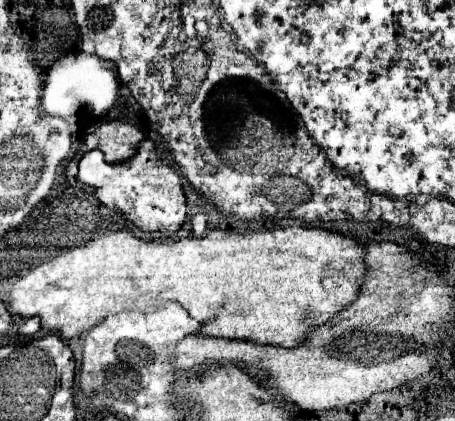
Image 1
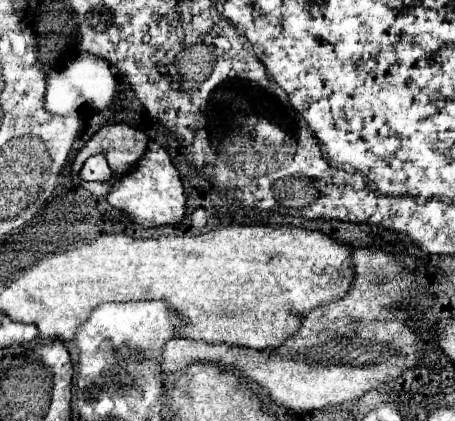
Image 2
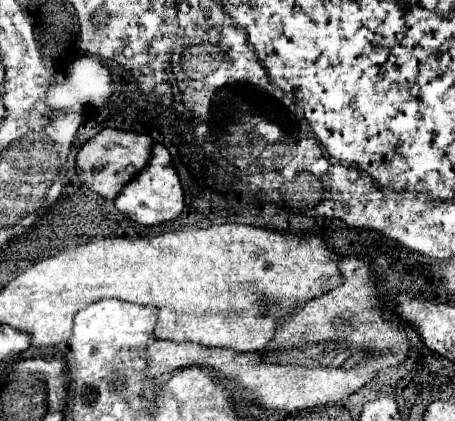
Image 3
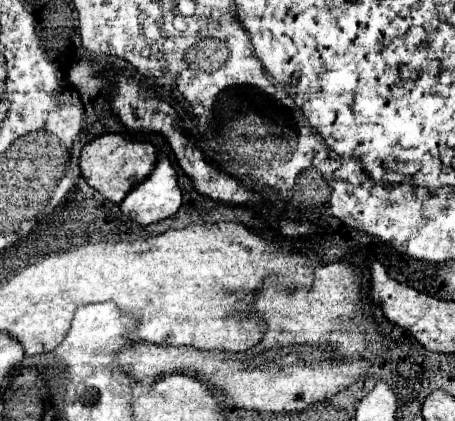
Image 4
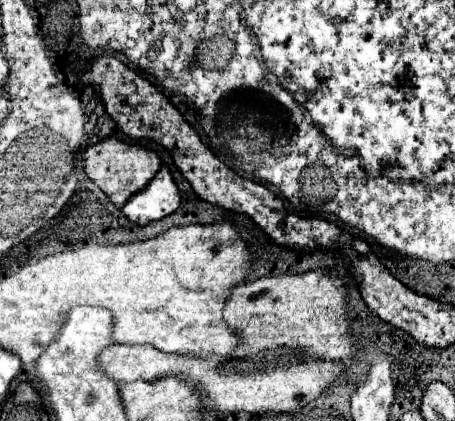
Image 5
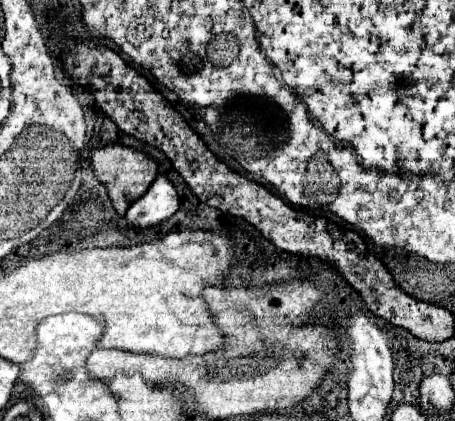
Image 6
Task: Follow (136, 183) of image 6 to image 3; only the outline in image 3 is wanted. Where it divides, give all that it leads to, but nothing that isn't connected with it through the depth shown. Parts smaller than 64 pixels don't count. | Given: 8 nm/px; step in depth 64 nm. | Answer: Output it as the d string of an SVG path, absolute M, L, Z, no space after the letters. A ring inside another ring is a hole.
M104 128L100 134L90 138L80 148L76 156L76 174L84 186L112 200L118 196L116 192L120 192L124 184L128 184L128 180L132 180L146 166L150 150L152 150L152 138L146 134L118 130L118 128ZM94 166L100 166L102 170L94 172Z

